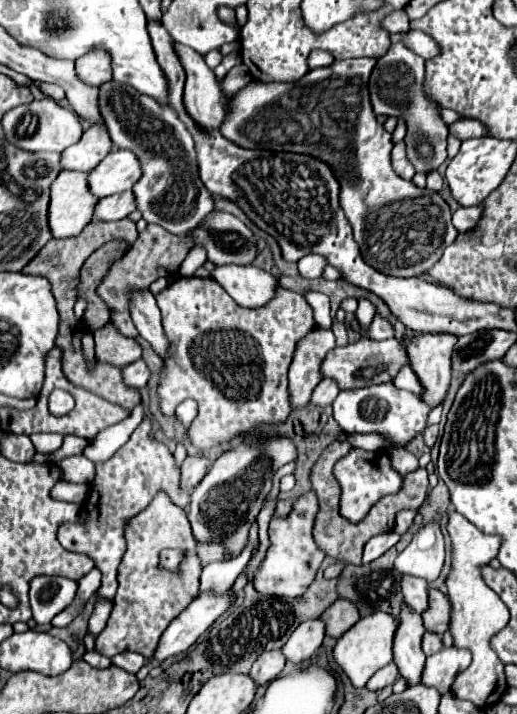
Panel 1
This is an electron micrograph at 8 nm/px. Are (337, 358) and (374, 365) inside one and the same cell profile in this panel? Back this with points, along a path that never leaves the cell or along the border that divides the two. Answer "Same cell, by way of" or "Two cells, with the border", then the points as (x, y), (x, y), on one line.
Same cell, by way of (352, 358)

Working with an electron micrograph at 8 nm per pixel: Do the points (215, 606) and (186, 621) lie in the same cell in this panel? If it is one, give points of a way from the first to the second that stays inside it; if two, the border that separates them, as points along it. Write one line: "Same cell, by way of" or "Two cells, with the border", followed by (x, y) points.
Same cell, by way of (201, 616)

